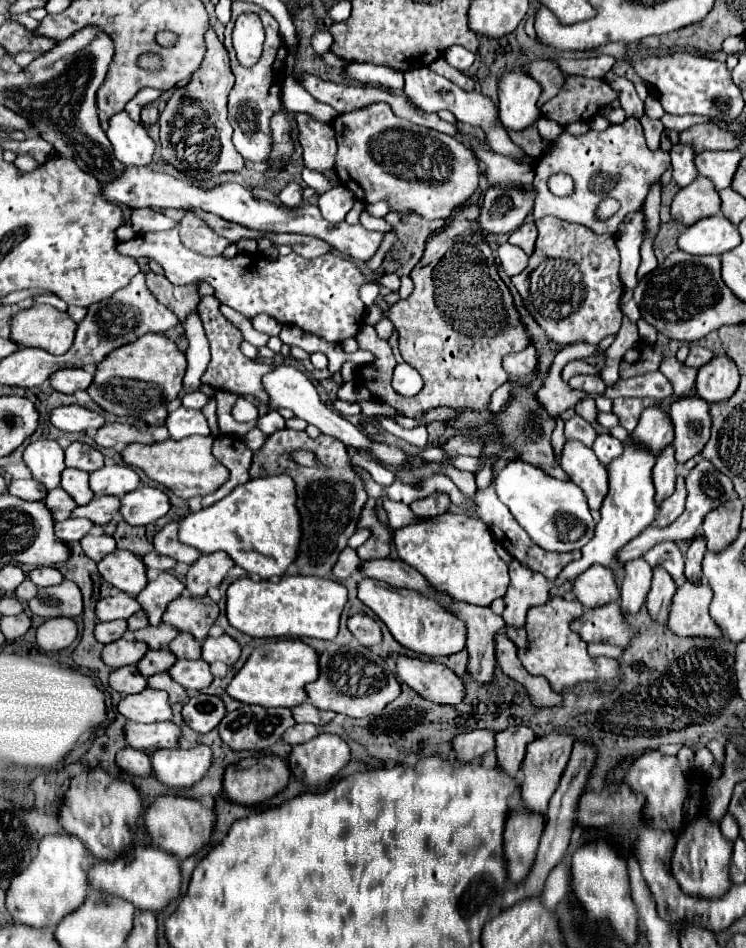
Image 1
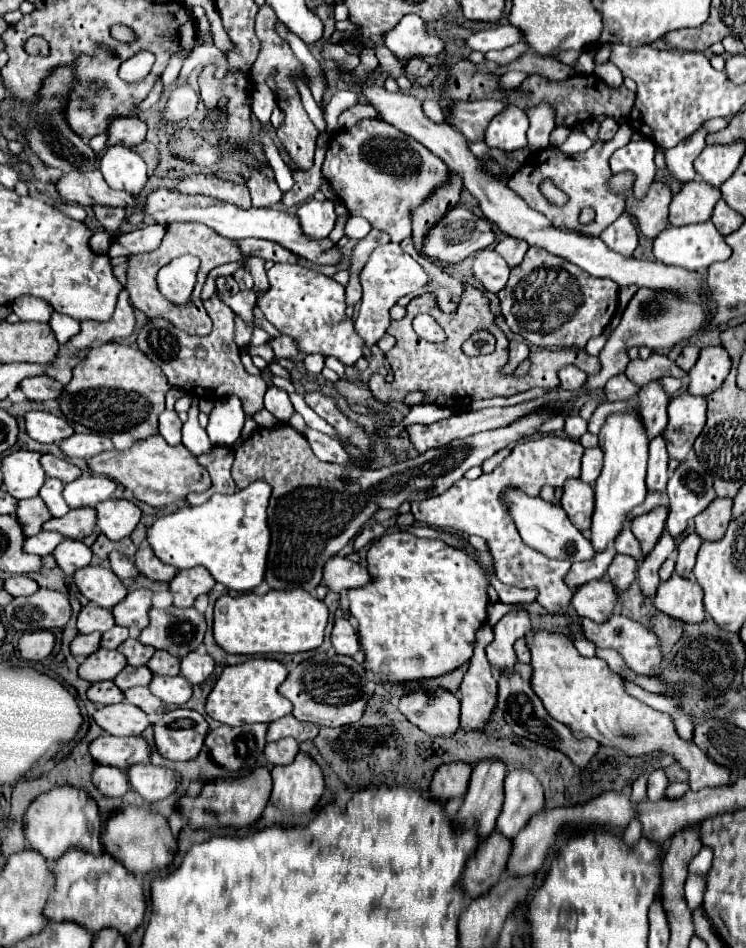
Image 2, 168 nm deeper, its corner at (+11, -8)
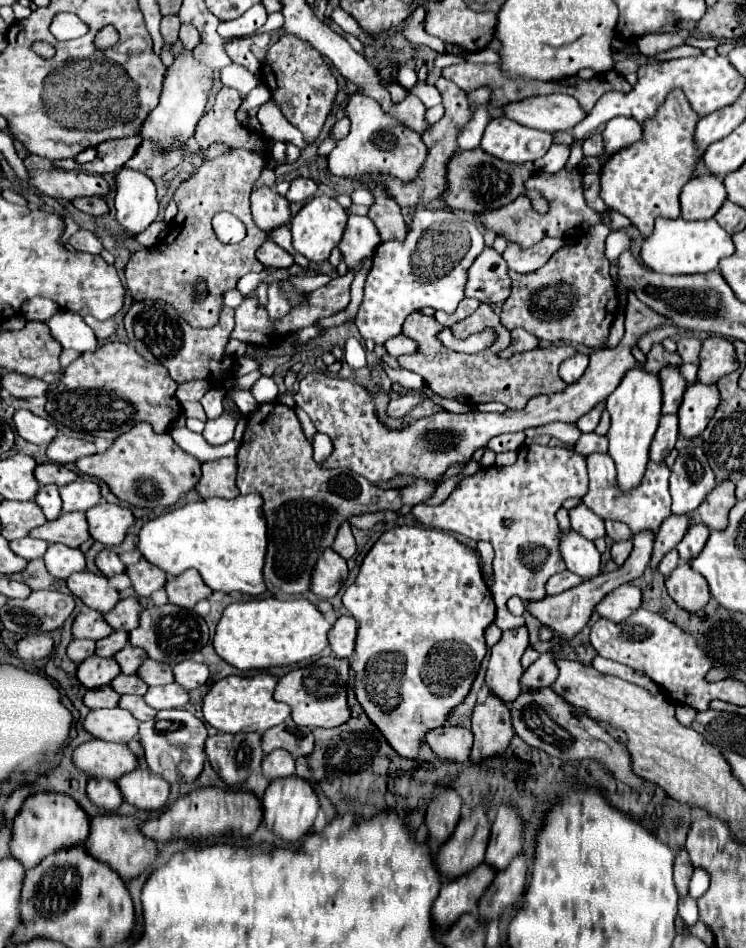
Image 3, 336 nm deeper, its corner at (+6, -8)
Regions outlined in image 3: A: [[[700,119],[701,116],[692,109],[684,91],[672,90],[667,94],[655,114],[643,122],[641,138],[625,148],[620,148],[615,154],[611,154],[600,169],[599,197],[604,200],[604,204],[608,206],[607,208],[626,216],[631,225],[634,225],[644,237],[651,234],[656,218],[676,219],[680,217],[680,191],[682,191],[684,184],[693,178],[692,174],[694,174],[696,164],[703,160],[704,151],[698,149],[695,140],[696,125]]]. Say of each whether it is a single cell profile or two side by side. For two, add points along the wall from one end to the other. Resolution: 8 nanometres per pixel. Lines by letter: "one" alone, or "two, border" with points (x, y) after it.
A: one

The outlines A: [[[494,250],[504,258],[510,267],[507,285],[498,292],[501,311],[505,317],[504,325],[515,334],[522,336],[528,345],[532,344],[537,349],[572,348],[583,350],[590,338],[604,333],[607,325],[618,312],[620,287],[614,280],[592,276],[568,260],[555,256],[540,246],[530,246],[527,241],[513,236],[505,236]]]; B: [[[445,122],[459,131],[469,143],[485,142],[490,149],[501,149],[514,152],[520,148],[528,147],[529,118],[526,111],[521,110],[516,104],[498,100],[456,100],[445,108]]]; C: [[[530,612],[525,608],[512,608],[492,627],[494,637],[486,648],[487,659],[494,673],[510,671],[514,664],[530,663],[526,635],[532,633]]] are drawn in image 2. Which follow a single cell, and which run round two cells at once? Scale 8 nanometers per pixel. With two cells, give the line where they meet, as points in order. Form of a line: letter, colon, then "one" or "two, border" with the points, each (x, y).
A: two, border (530, 247), (526, 250), (521, 261), (517, 265), (510, 267)
B: two, border (507, 102), (486, 127), (484, 141)
C: two, border (524, 638), (519, 638), (513, 645), (518, 661)

